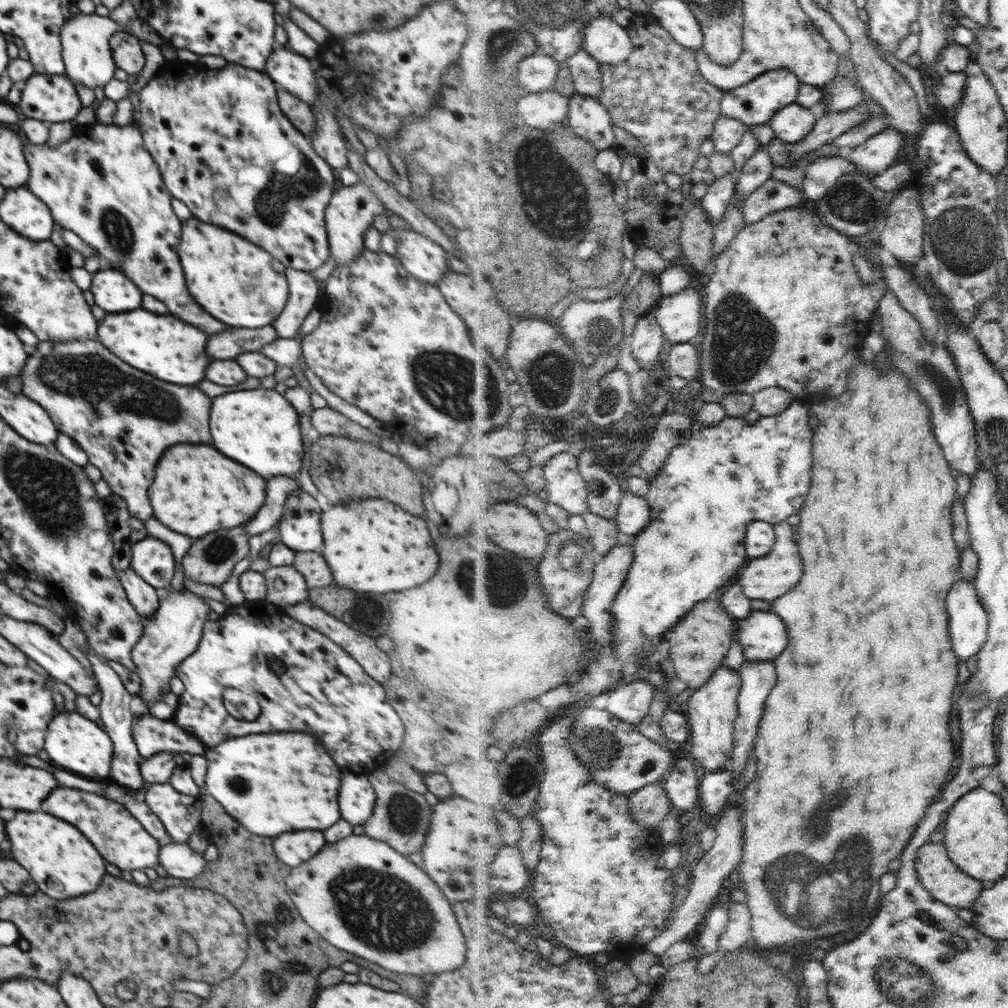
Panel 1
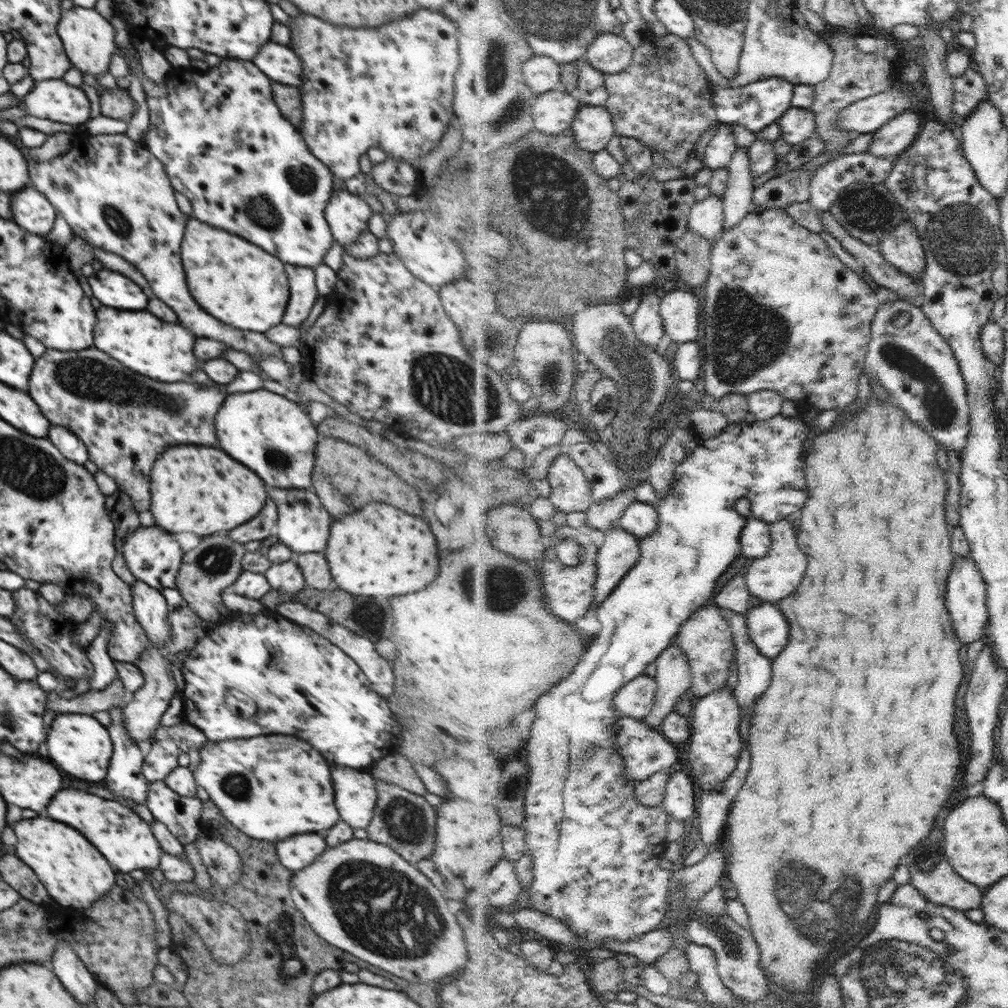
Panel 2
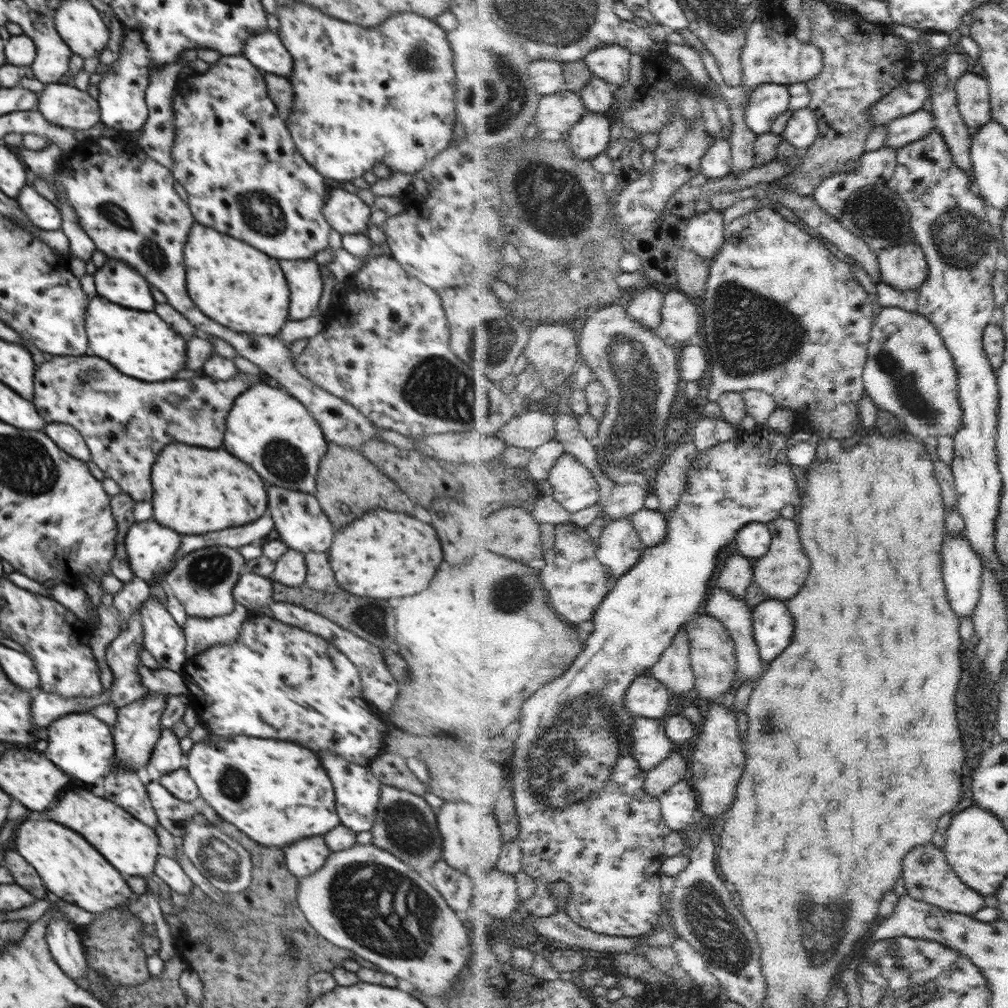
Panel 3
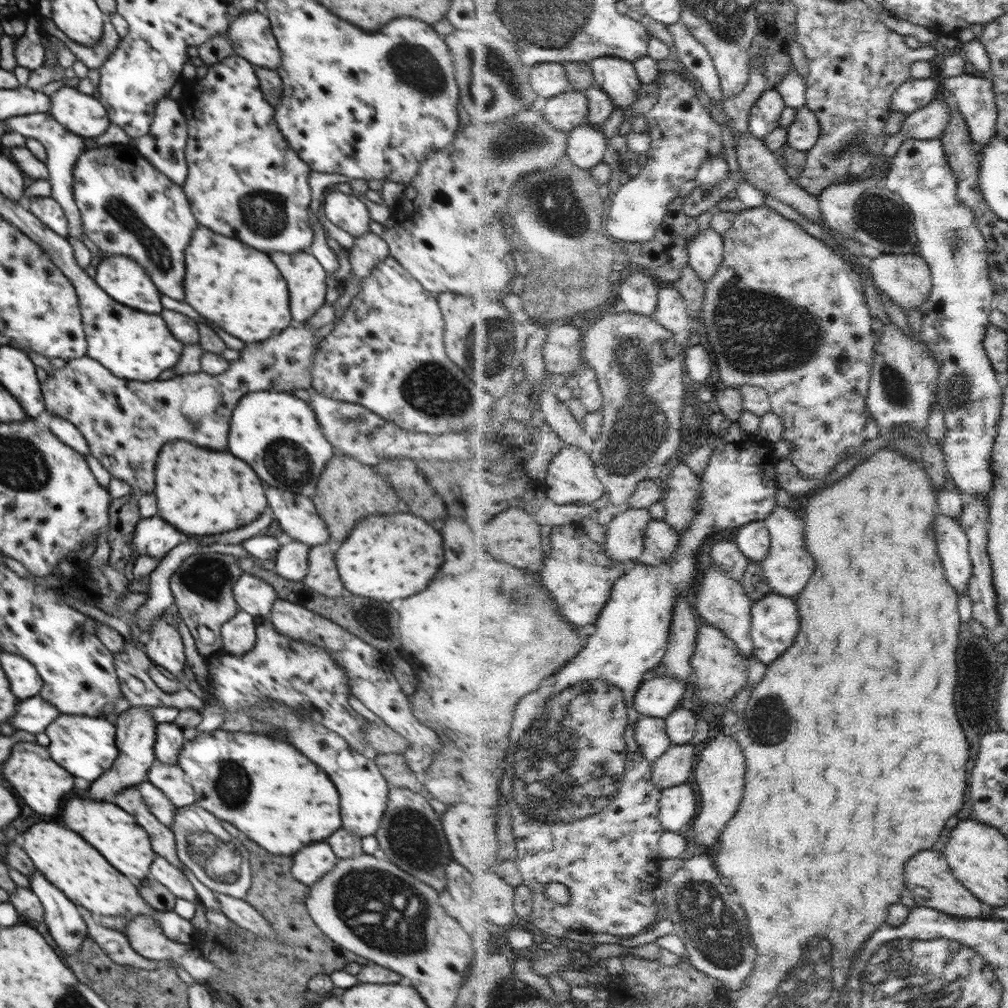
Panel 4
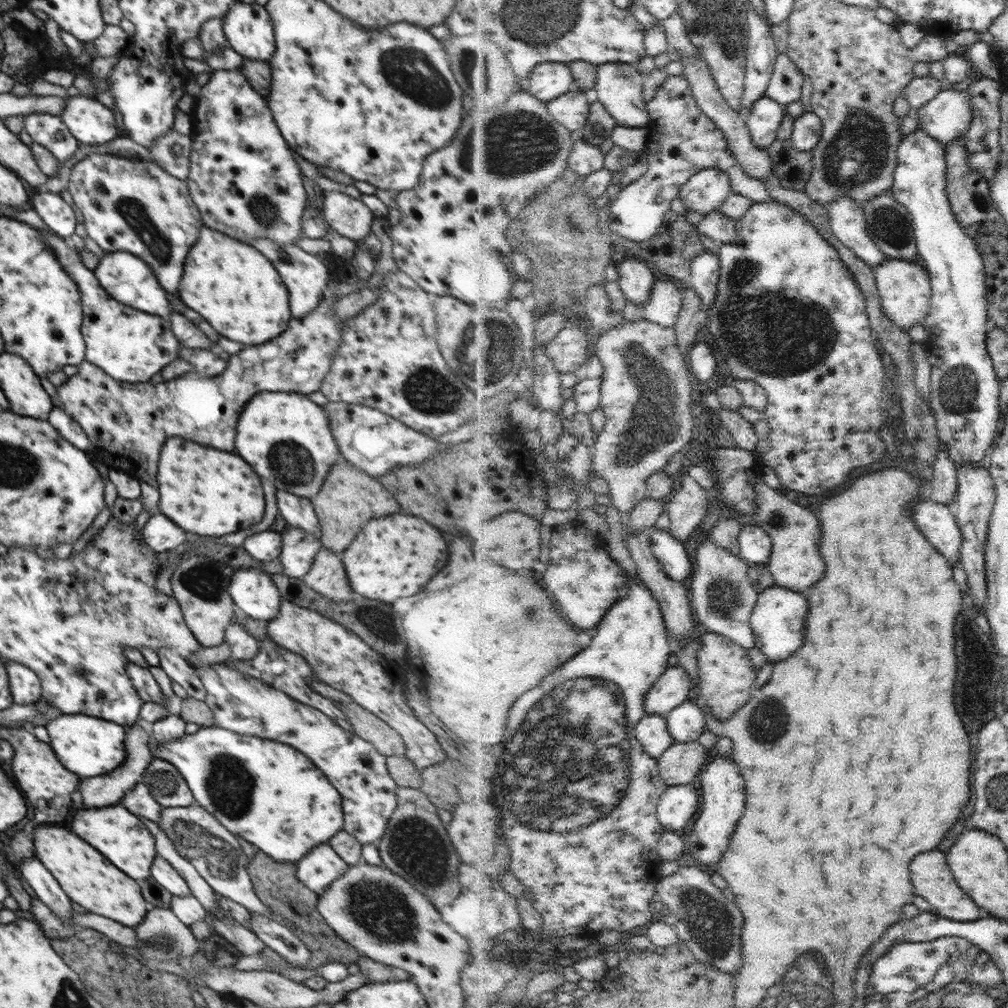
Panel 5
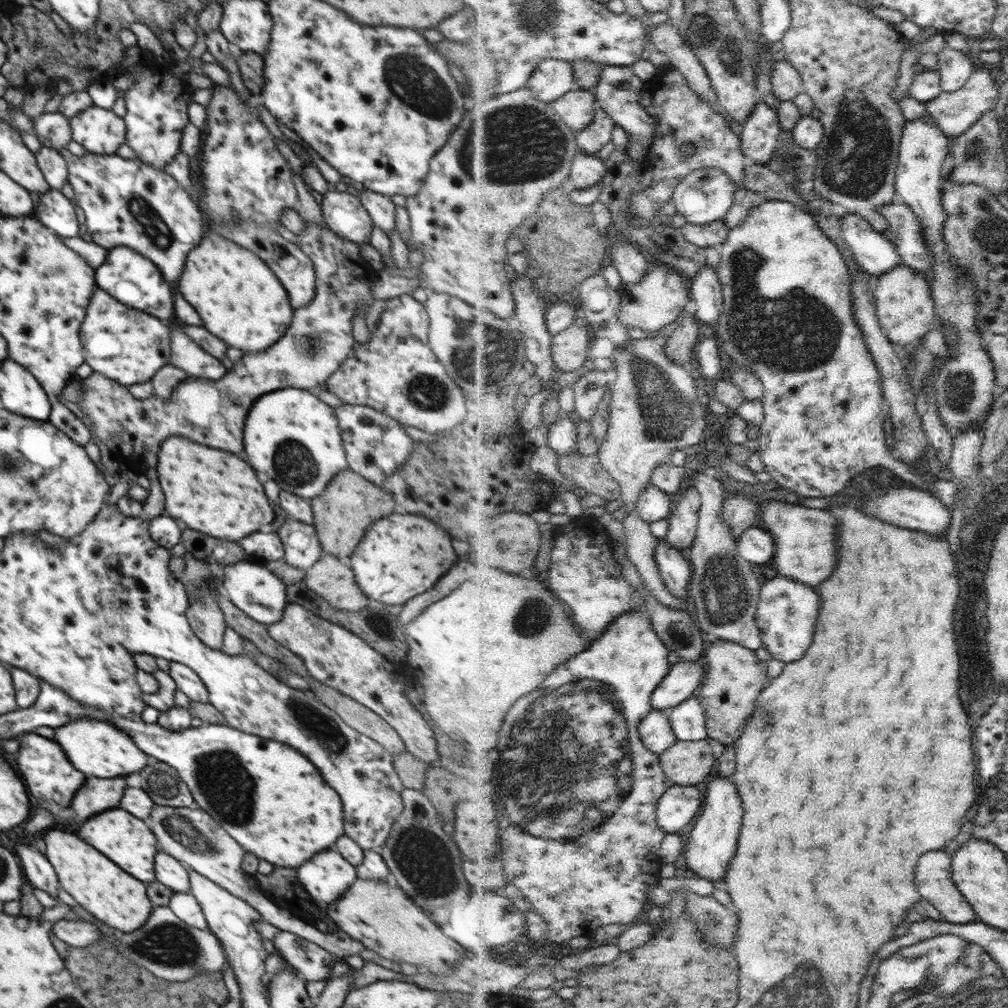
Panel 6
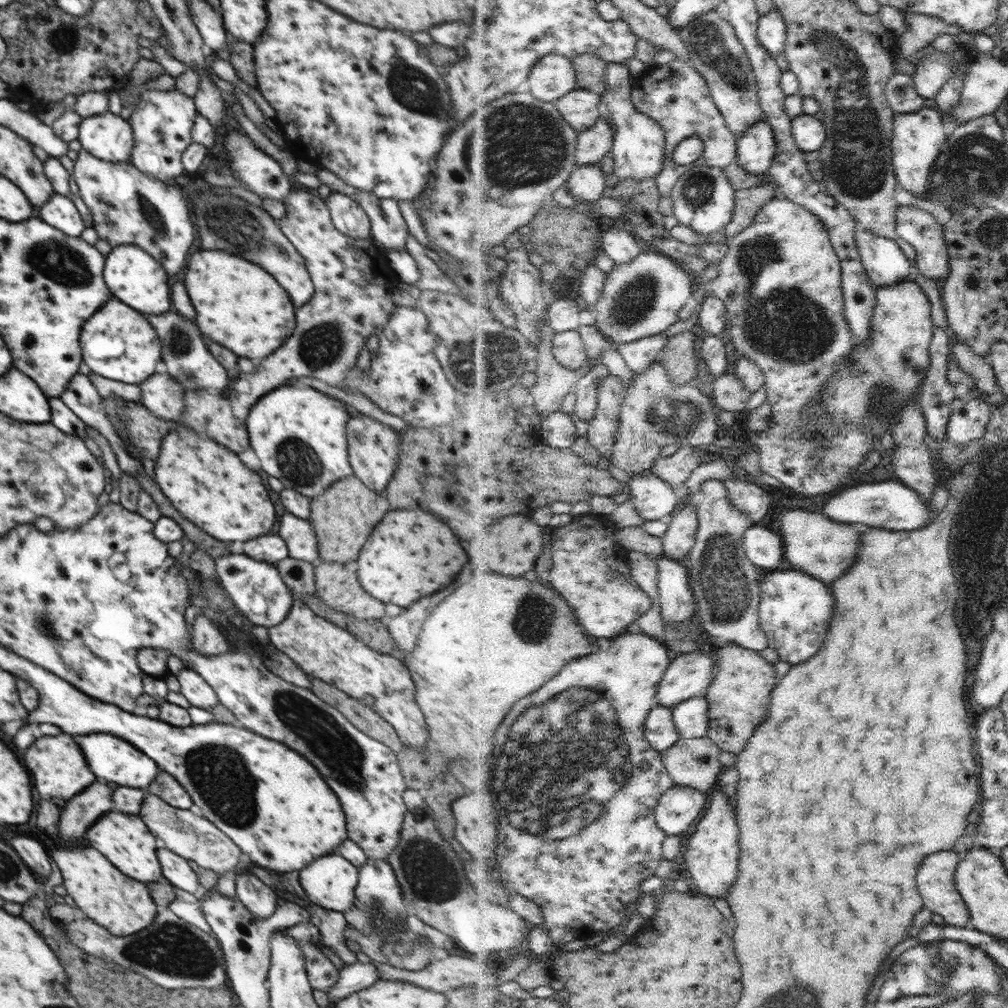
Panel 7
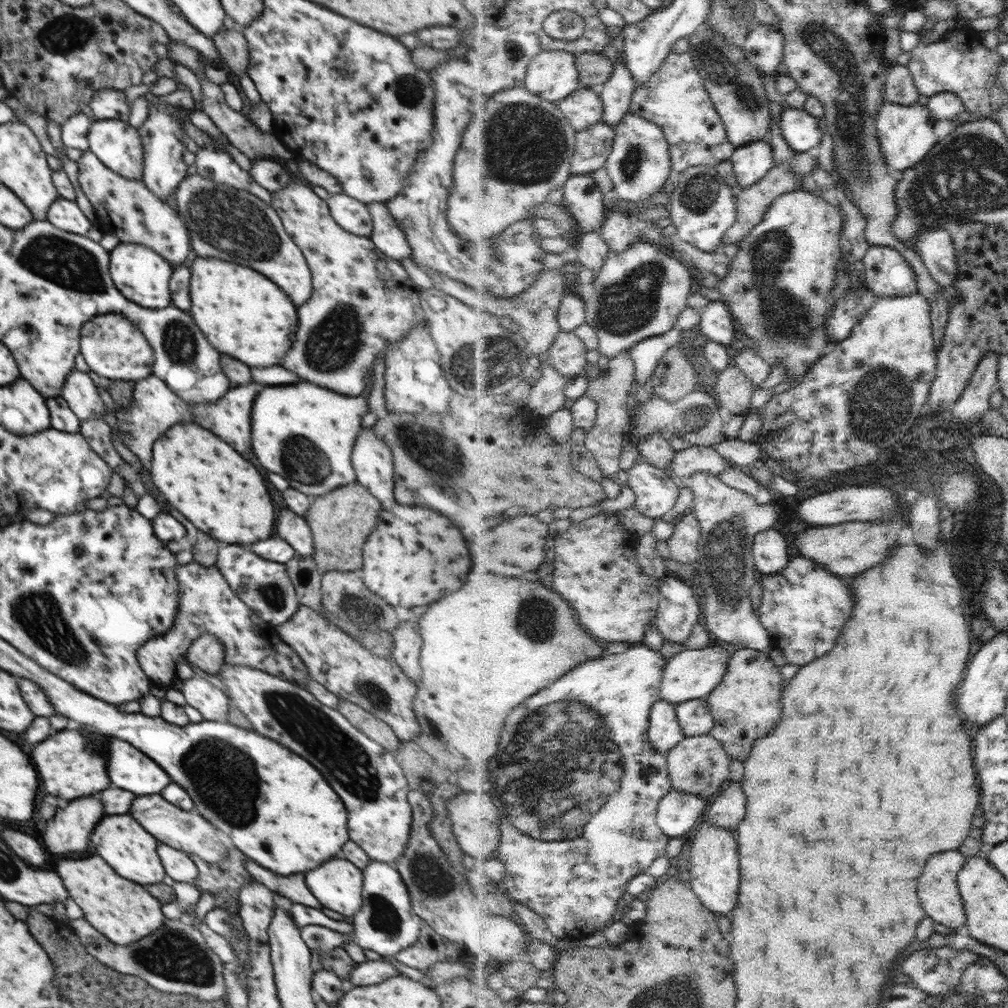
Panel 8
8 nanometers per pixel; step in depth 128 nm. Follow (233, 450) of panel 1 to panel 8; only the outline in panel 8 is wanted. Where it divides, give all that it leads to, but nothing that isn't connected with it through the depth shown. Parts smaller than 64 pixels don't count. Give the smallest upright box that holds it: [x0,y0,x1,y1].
[252,382,369,498]

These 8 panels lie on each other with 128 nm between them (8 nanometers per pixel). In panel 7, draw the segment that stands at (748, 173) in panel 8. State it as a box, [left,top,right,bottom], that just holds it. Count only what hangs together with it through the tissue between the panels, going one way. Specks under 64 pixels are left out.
[738,117,778,175]

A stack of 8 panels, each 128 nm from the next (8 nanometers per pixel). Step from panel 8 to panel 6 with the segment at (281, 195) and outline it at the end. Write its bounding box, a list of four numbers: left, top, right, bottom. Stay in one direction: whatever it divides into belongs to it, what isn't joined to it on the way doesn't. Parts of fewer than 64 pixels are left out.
[78,221,379,472]

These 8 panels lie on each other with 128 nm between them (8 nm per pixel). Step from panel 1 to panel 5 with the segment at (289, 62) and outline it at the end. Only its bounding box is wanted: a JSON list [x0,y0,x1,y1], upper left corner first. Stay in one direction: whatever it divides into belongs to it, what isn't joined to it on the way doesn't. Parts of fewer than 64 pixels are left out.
[223,3,275,62]

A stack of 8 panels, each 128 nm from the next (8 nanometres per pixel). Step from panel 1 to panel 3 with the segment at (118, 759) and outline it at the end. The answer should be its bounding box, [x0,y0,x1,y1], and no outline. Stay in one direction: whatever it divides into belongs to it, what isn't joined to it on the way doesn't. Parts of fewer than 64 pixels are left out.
[104,770,158,829]

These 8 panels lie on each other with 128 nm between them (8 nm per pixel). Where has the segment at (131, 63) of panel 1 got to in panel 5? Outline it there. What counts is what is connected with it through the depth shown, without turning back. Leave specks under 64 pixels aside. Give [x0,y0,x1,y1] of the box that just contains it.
[185,67,307,244]

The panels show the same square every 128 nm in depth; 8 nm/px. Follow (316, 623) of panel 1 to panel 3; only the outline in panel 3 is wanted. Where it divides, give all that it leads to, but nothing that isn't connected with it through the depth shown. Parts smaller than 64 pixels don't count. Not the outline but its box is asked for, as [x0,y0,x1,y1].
[269,601,399,714]

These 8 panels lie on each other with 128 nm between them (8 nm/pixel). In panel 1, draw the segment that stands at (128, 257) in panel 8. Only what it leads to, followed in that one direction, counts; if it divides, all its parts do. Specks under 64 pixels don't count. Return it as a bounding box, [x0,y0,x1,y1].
[91,266,142,312]

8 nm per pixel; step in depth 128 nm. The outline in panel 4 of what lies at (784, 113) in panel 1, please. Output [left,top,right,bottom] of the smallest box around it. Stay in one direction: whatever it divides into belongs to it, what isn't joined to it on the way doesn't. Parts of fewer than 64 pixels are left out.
[789,104,822,152]

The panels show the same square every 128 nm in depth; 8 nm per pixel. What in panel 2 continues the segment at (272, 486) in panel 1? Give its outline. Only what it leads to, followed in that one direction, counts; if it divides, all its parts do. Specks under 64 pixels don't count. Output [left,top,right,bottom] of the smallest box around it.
[226,497,278,542]

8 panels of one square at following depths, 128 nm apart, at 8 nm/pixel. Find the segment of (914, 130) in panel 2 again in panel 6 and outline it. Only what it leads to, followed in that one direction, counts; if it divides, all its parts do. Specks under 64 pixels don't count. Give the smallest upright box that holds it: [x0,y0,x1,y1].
[925,63,1000,137]

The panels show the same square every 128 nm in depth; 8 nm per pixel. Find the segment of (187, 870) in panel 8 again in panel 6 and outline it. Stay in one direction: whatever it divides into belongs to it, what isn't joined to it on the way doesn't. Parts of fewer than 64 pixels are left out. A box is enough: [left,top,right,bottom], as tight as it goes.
[154,852,191,893]

